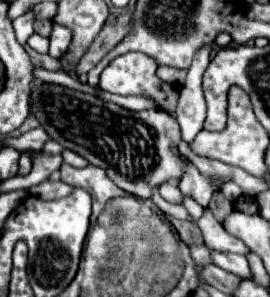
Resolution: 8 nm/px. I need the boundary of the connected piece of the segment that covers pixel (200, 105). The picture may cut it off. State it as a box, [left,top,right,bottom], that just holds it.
[177,45,213,143]

